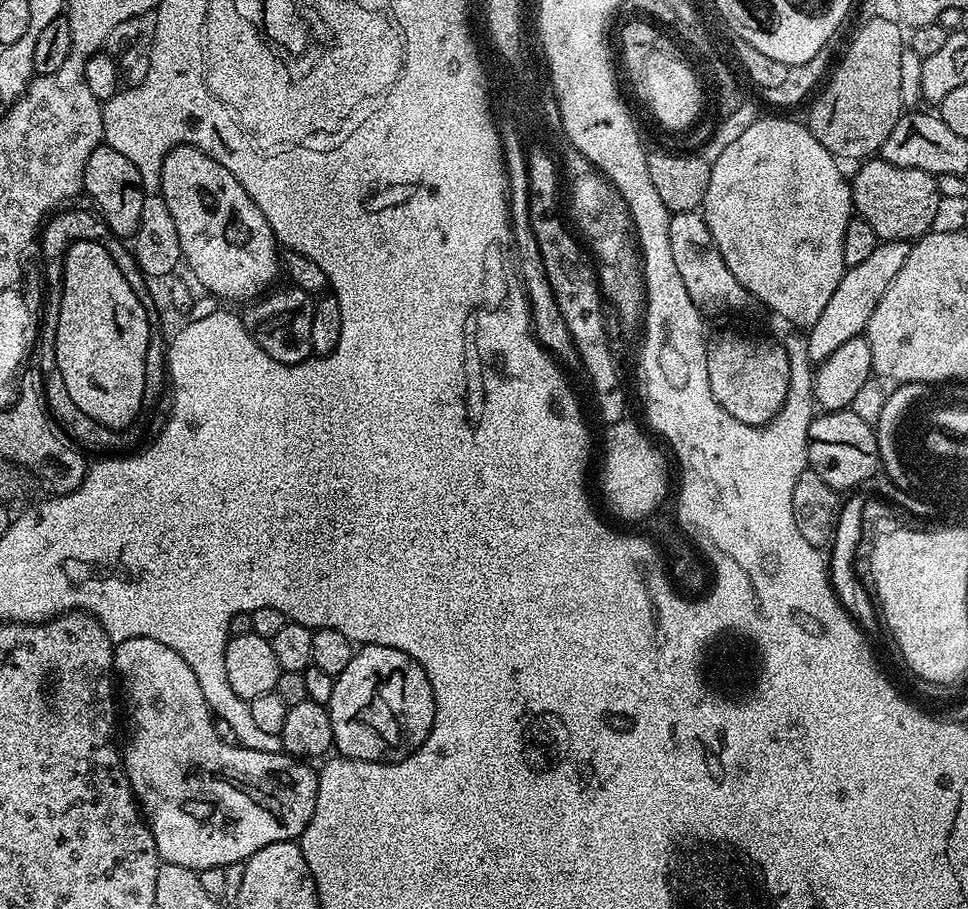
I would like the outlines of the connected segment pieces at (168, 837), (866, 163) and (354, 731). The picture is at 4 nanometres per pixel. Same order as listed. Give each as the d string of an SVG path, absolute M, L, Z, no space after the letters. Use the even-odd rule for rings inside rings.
M143 636L142 638L126 638L119 641L112 649L112 667L118 677L123 699L124 696L128 699L128 724L132 727L132 733L128 736L128 745L123 745L122 748L124 773L128 775L132 792L146 813L148 827L152 829L154 846L163 863L186 866L197 874L207 868L225 869L228 864L250 859L255 852L262 850L262 846L270 846L274 842L283 840L295 841L304 833L314 814L316 795L318 794L317 773L314 768L312 772L311 766L308 765L311 763L295 756L289 756L280 750L263 752L260 748L240 748L239 743L222 742L222 738L218 738L216 733L214 714L208 709L206 698L202 698L202 686L198 686L198 678L194 678L194 670L190 670L190 666L186 666L186 658L182 658L182 654L170 650L170 646L165 646L164 643L158 642L154 638Z
M882 158L865 159L857 168L860 169L856 177L853 175L850 180L852 206L855 215L874 226L877 241L915 242L931 229L935 208L941 199L936 189L936 177L931 172L894 166Z
M365 644L353 651L346 670L334 677L334 694L330 694L326 707L334 730L332 742L335 751L345 760L369 760L383 764L406 758L422 746L432 729L436 709L434 690L426 678L426 670L422 670L422 666L402 650L373 644Z

